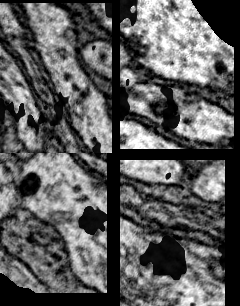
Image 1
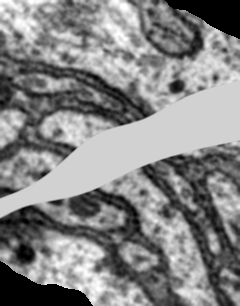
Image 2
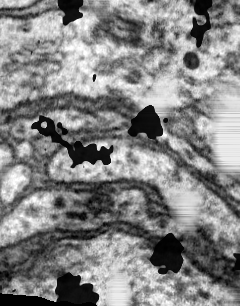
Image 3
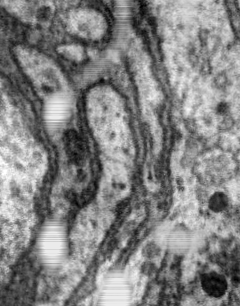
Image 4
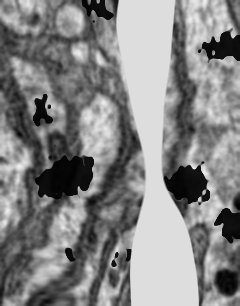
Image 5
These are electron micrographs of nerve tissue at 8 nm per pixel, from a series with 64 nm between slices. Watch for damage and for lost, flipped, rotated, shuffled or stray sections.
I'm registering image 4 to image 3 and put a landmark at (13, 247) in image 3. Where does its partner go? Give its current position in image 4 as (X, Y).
(8, 61)

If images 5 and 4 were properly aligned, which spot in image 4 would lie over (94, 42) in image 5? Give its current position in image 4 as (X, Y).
(113, 43)

